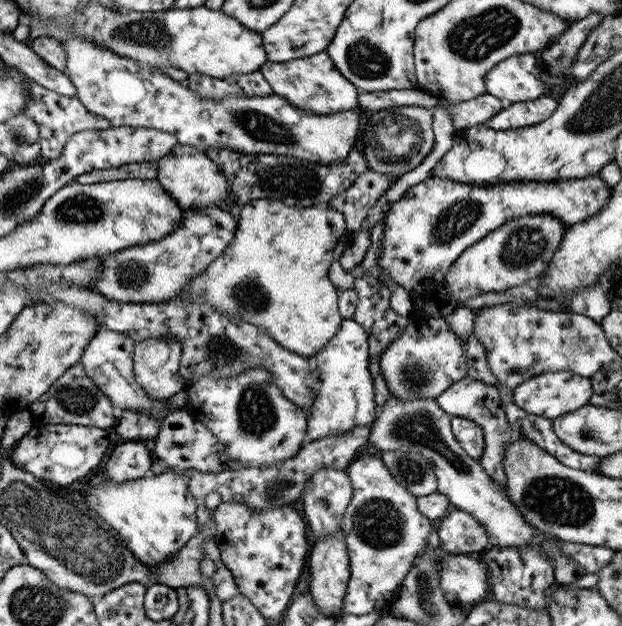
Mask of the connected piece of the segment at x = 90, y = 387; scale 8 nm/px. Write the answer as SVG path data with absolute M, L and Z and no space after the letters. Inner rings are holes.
M80 361L66 369L48 389L42 393L36 404L28 407L33 411L31 416L35 427L54 424L76 424L95 427L98 429L111 429L116 425L117 412L113 409L111 401L108 400L98 386L86 376Z

